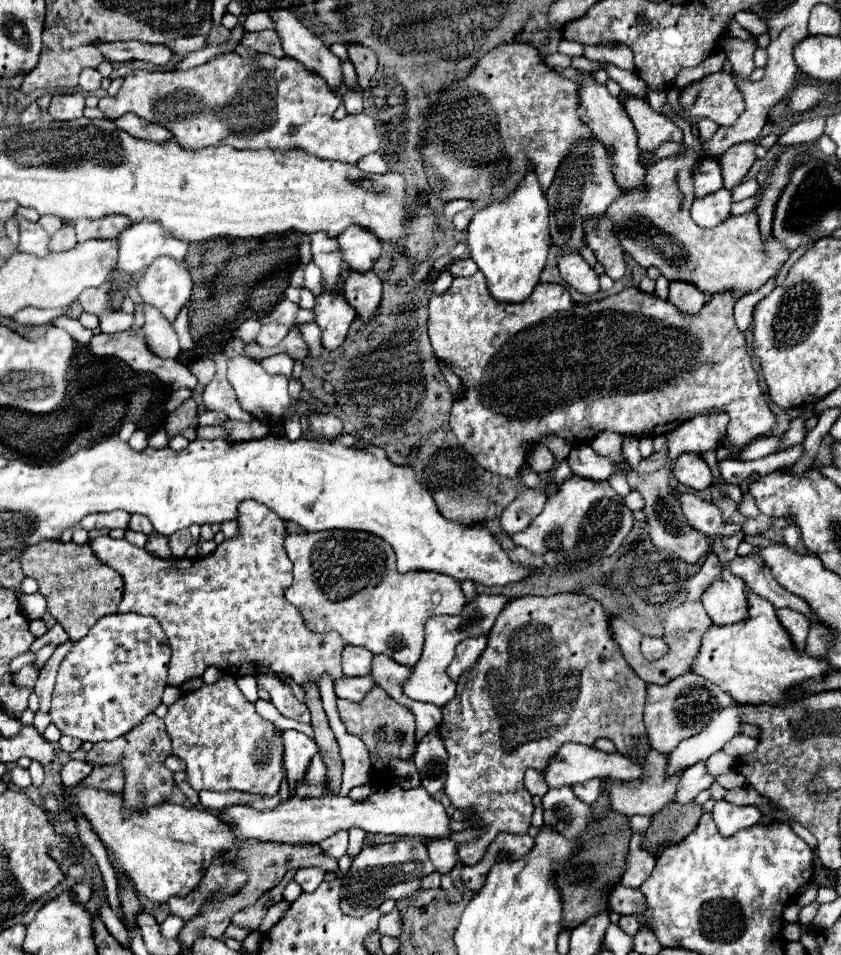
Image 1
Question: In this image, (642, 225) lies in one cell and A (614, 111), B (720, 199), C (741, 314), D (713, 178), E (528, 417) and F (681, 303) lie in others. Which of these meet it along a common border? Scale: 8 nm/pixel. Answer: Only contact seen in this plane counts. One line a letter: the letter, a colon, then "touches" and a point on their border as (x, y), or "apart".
A: touches (639, 186)
B: touches (702, 225)
C: touches (756, 289)
D: touches (693, 179)
E: touches (722, 291)
F: touches (692, 284)

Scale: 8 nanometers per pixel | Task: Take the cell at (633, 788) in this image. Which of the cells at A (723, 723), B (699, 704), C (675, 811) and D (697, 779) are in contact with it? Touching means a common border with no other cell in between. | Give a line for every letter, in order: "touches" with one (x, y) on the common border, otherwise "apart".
A: touches (667, 764)
B: touches (659, 751)
C: touches (663, 808)
D: touches (677, 785)

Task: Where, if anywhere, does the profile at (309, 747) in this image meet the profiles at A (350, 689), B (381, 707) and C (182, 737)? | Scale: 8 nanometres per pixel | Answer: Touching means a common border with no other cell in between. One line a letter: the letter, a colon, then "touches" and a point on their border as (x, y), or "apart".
A: apart
B: apart
C: touches (282, 756)

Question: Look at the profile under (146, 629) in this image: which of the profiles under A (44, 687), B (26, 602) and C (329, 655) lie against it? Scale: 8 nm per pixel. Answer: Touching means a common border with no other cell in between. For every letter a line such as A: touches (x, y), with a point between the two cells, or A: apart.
A: touches (56, 675)
B: apart
C: touches (162, 630)

